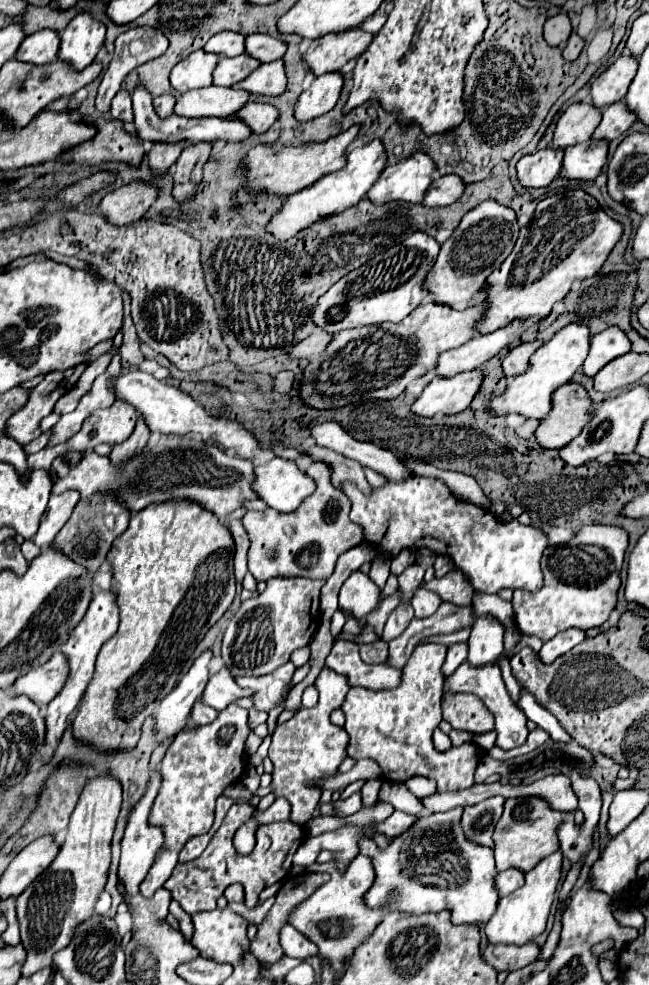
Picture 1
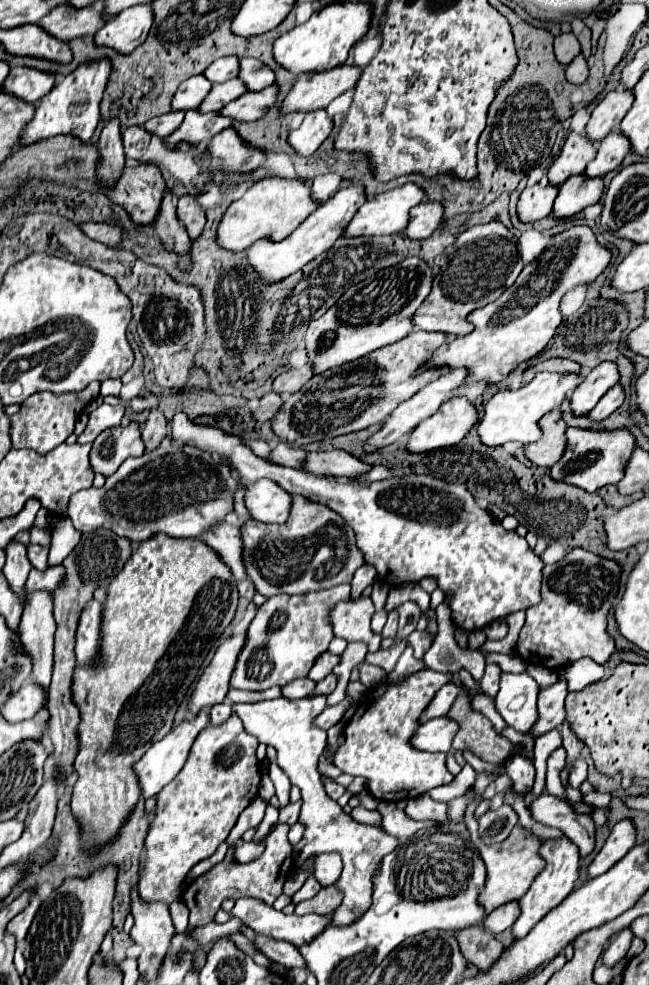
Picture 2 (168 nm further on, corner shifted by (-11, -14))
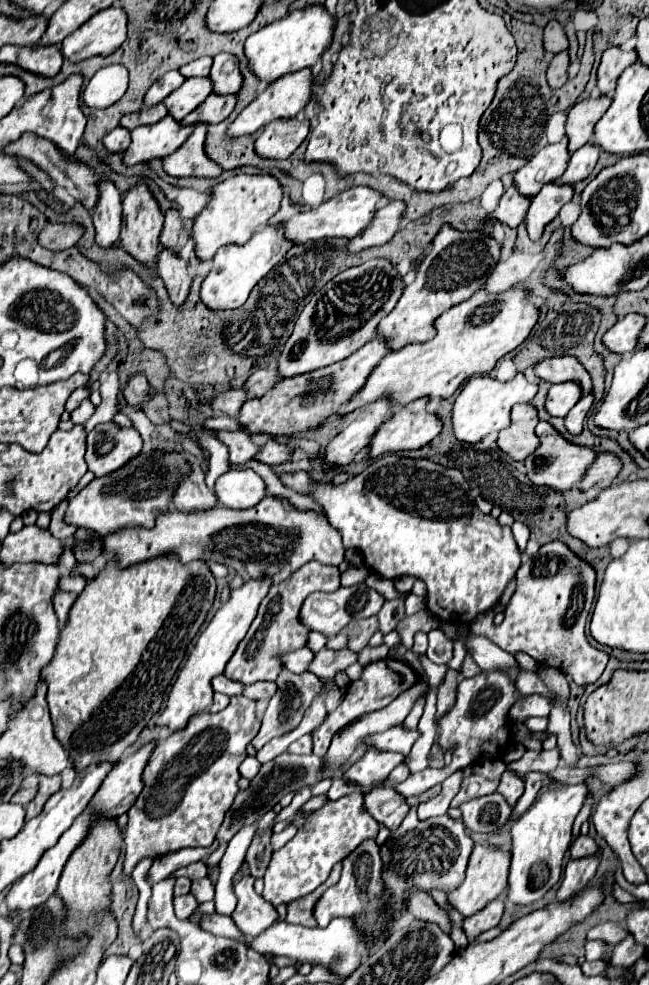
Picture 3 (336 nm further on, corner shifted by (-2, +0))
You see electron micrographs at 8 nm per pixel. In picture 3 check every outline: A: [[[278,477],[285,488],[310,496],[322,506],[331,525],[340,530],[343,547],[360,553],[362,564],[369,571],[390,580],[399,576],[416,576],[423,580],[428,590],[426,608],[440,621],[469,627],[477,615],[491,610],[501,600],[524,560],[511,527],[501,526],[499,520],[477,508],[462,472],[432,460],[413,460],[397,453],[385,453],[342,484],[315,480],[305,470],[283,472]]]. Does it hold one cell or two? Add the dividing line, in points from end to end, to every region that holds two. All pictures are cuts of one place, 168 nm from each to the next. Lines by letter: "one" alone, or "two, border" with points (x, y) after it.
A: one

